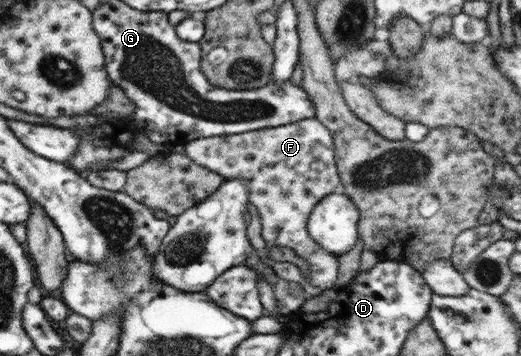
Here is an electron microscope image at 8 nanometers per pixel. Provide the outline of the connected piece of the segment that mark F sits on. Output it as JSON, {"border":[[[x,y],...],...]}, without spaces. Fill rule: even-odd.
{"border":[[[315,117],[312,119],[304,119],[302,121],[292,122],[288,125],[279,125],[276,128],[264,128],[257,129],[255,131],[245,132],[233,134],[232,136],[215,136],[215,137],[204,137],[198,140],[190,141],[185,145],[186,156],[190,158],[192,161],[202,165],[206,169],[210,171],[216,172],[220,174],[222,177],[231,178],[231,179],[244,179],[246,181],[246,185],[248,185],[248,199],[254,207],[256,207],[256,211],[258,211],[258,215],[260,215],[260,223],[262,224],[262,237],[264,241],[268,245],[281,245],[282,247],[288,247],[288,249],[292,249],[294,253],[300,257],[300,259],[304,259],[306,263],[308,263],[308,277],[306,277],[306,281],[312,285],[312,287],[320,287],[322,290],[331,289],[332,285],[336,279],[338,279],[338,257],[335,254],[328,252],[325,250],[310,236],[310,232],[308,232],[308,228],[306,228],[306,223],[308,223],[308,217],[310,217],[310,213],[312,213],[312,209],[316,207],[316,203],[320,201],[320,199],[324,199],[330,193],[334,193],[340,191],[340,174],[338,174],[338,168],[336,168],[336,158],[334,151],[334,143],[332,138],[332,133],[329,132],[329,129],[320,123],[318,119]]]}

